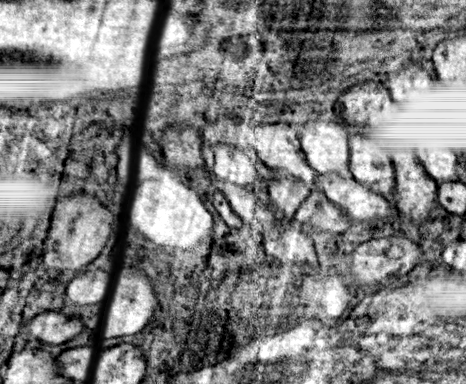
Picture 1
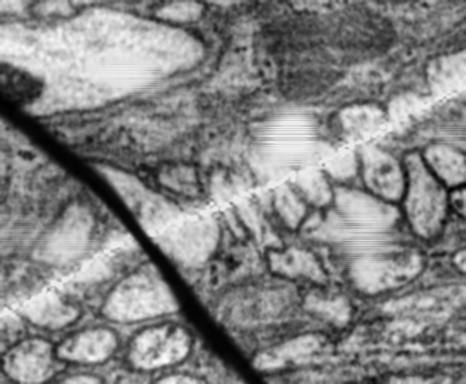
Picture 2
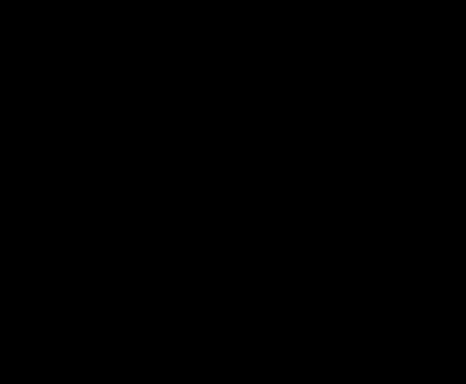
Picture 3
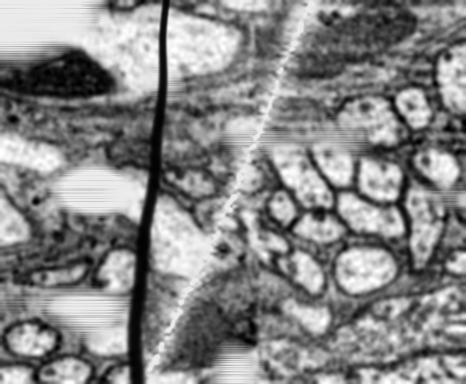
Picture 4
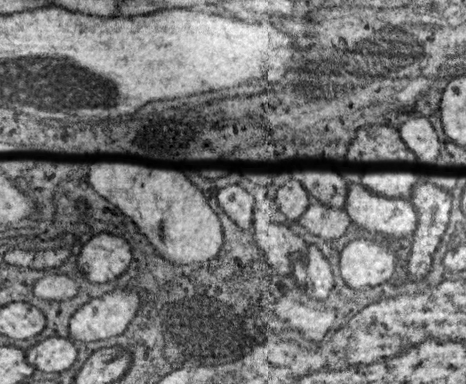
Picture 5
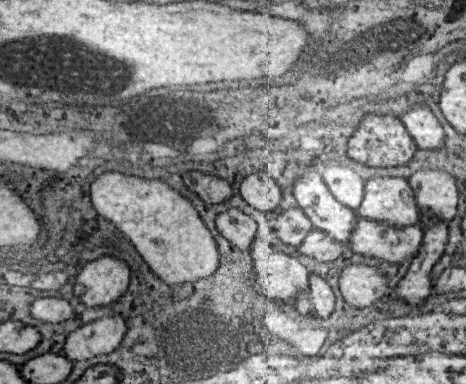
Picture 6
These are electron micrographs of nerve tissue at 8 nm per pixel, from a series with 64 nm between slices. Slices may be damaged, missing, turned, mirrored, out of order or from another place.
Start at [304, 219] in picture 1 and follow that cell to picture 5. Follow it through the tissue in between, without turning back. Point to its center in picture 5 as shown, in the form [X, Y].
[319, 219]

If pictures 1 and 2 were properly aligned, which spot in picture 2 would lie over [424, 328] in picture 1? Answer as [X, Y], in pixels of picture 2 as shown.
[436, 330]

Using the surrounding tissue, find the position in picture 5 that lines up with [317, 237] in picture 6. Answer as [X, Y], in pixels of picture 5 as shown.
[317, 218]

